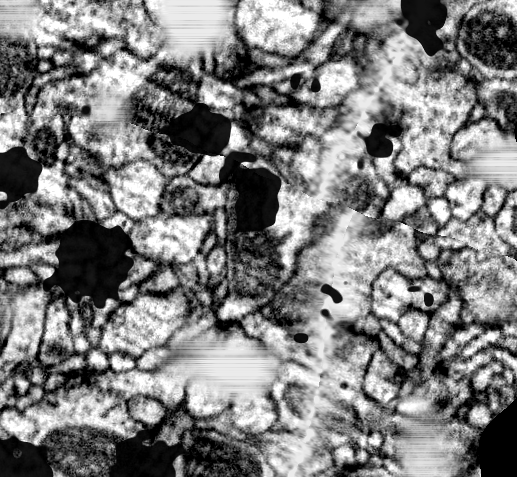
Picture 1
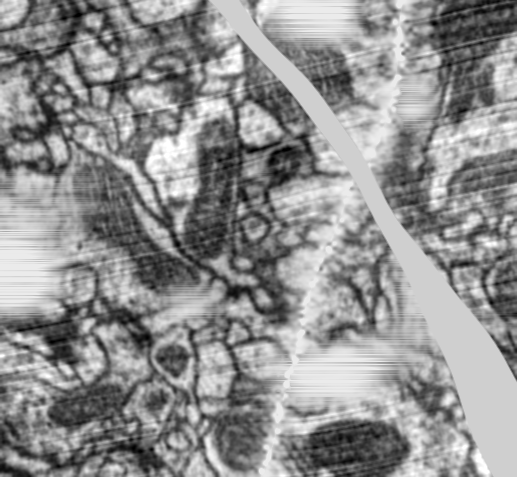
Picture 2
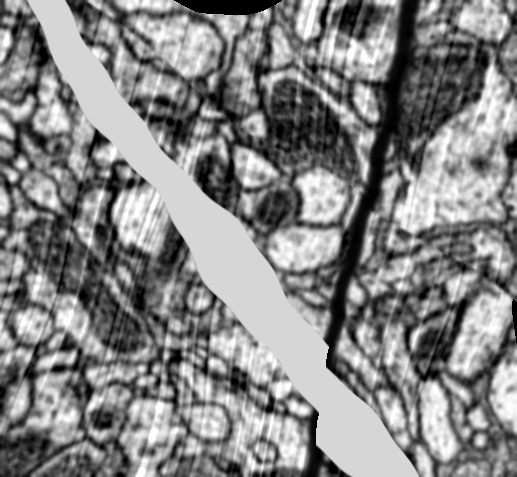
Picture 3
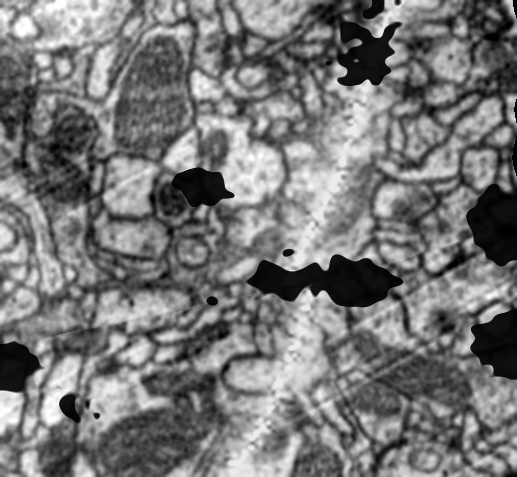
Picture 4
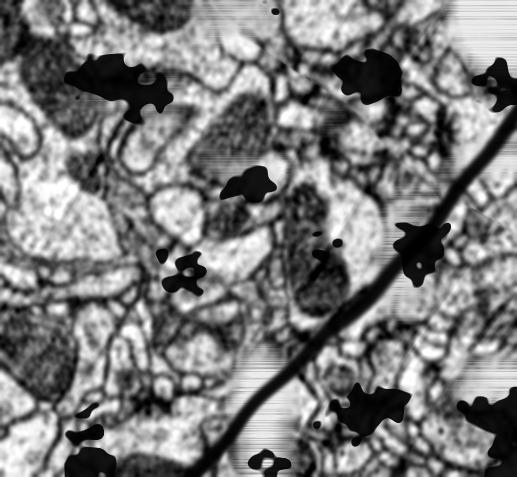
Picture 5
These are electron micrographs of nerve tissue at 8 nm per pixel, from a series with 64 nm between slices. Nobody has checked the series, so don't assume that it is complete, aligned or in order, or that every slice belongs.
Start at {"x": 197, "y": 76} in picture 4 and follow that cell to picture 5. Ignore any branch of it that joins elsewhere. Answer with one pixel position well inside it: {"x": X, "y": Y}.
{"x": 297, "y": 115}

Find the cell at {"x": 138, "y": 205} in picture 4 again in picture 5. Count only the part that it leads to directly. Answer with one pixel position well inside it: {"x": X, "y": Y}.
{"x": 181, "y": 210}

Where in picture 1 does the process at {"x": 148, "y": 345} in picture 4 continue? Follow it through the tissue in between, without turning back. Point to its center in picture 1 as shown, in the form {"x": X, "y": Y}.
{"x": 118, "y": 361}

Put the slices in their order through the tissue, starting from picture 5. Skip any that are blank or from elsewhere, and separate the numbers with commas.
5, 1, 2, 3, 4

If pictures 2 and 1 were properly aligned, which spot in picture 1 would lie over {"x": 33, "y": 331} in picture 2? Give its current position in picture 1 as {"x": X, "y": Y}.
{"x": 436, "y": 339}

